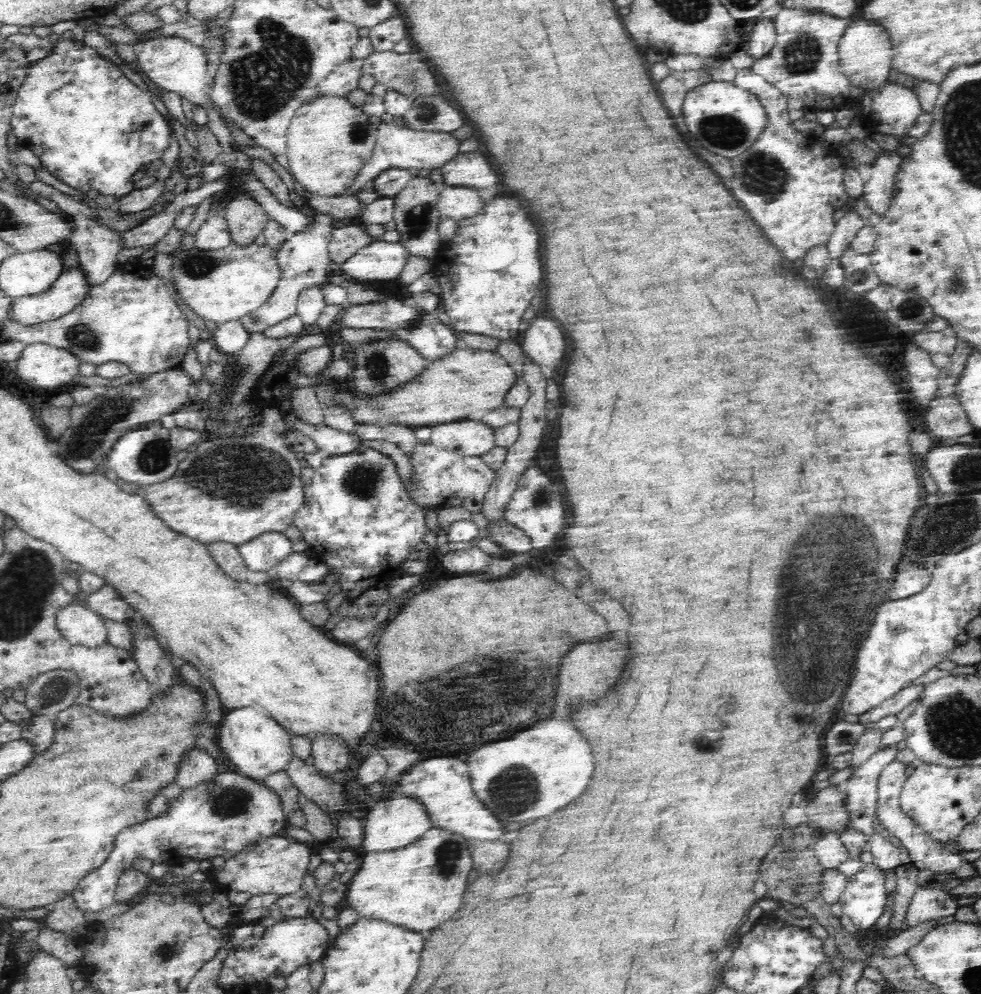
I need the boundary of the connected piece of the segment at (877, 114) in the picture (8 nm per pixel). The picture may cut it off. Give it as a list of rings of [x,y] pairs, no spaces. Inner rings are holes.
[[[886,81],[865,91],[860,115],[874,126],[875,133],[902,137],[921,113],[915,89]]]

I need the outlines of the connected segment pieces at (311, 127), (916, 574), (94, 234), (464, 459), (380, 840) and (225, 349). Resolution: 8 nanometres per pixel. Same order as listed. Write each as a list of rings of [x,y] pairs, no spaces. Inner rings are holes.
[[[331,93],[314,96],[293,113],[285,133],[288,171],[307,193],[337,194],[356,176],[368,160],[377,140],[377,129],[370,118],[345,96]]]
[[[898,564],[896,566],[896,578],[892,582],[892,588],[888,590],[888,598],[904,600],[922,592],[928,586],[931,574],[920,568],[917,564]]]
[[[34,180],[27,184],[27,188],[33,194],[55,202],[60,206],[61,209],[64,209],[67,213],[70,213],[74,217],[74,222],[76,224],[76,233],[72,233],[69,241],[72,242],[80,253],[80,265],[78,269],[82,271],[85,285],[89,291],[91,288],[102,284],[111,274],[114,272],[116,266],[119,266],[116,256],[122,247],[120,247],[120,239],[118,239],[118,234],[107,230],[107,228],[102,228],[94,219],[93,219],[93,209],[88,207],[84,203],[73,199],[72,197],[61,193],[54,187],[40,182],[40,180]]]
[[[418,442],[416,452],[410,460],[414,468],[415,480],[414,484],[408,487],[408,491],[411,492],[412,499],[422,508],[433,506],[434,510],[438,511],[447,507],[462,506],[472,513],[480,512],[485,494],[495,477],[495,470],[490,468],[481,456],[460,456],[448,450],[436,448],[430,442],[428,444]]]
[[[401,791],[396,792],[387,799],[376,799],[374,807],[370,809],[367,816],[366,825],[363,828],[363,835],[358,844],[357,855],[372,855],[379,852],[394,852],[402,850],[422,840],[422,837],[433,826],[426,814],[426,811],[417,802],[403,797]]]
[[[228,321],[217,325],[217,330],[213,334],[213,343],[216,348],[229,359],[234,353],[240,352],[248,340],[251,332],[242,321]]]

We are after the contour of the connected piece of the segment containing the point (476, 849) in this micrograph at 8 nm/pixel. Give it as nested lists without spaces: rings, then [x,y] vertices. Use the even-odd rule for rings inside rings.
[[[504,838],[467,839],[465,847],[470,853],[472,866],[478,872],[500,870],[508,860],[508,842]]]

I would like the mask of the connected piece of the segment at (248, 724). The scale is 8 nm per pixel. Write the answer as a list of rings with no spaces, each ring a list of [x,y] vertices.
[[[242,707],[226,711],[220,726],[220,748],[226,753],[236,772],[245,777],[263,779],[274,769],[284,769],[291,755],[290,732],[272,718],[267,711],[256,707]]]

